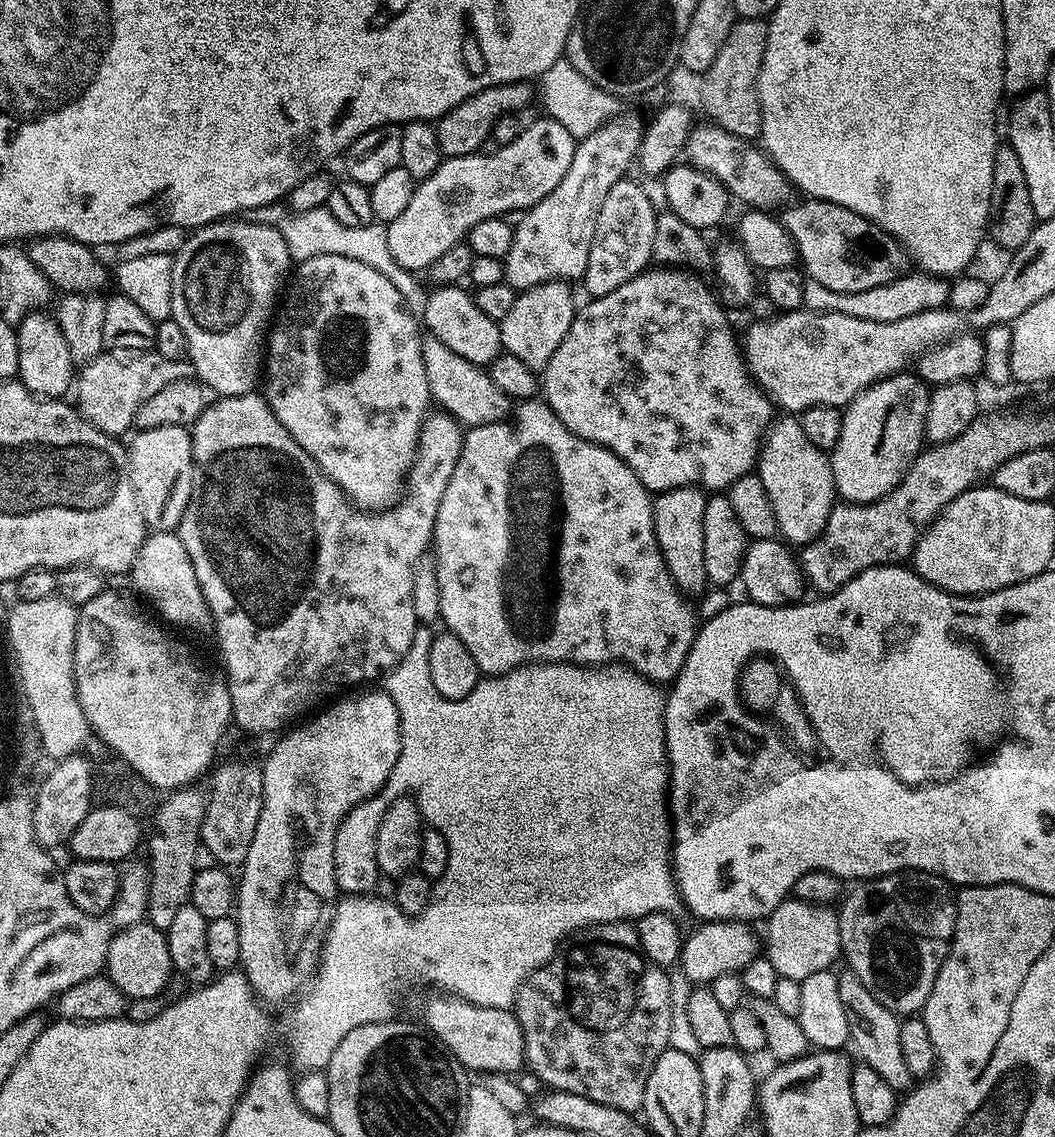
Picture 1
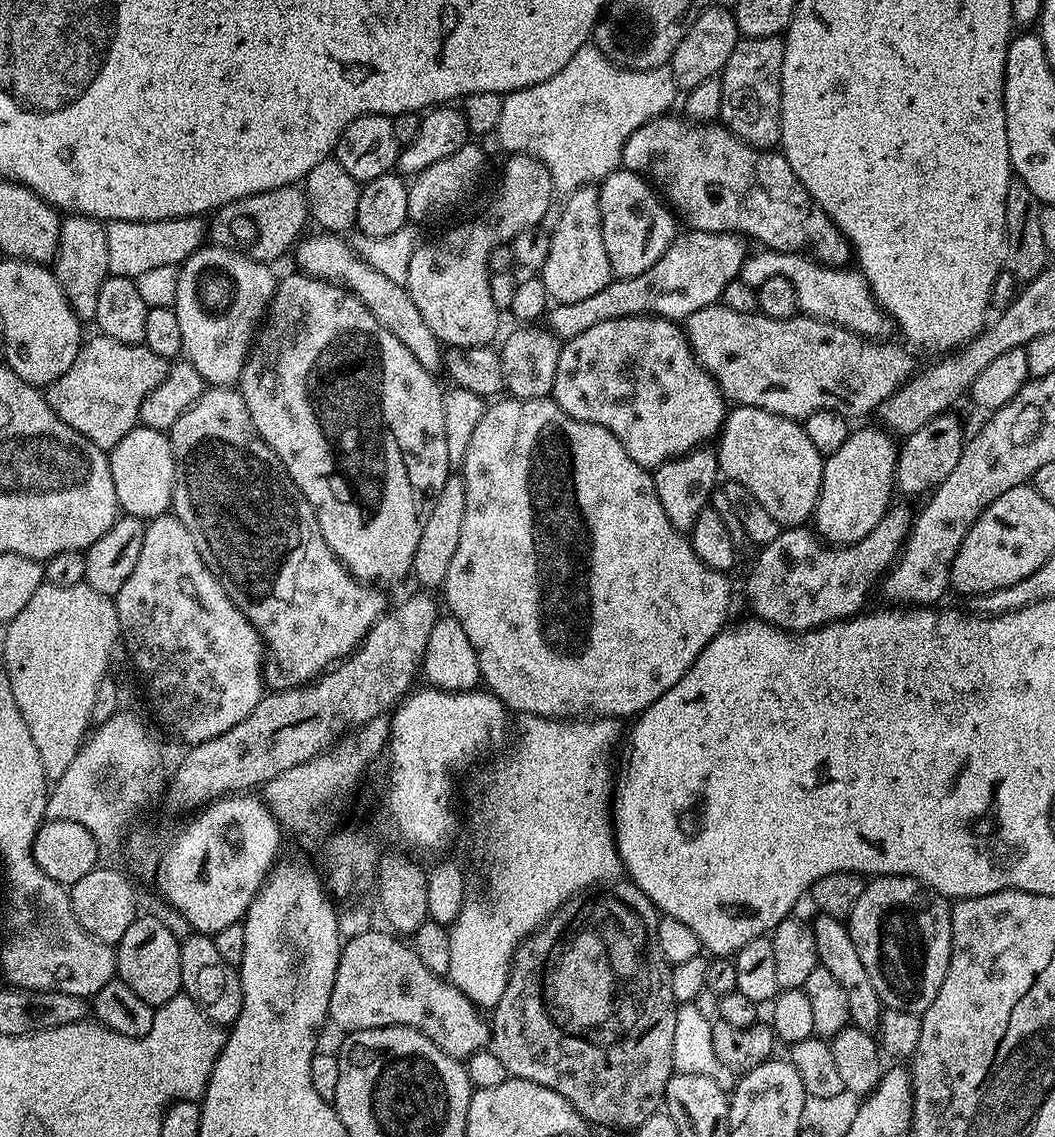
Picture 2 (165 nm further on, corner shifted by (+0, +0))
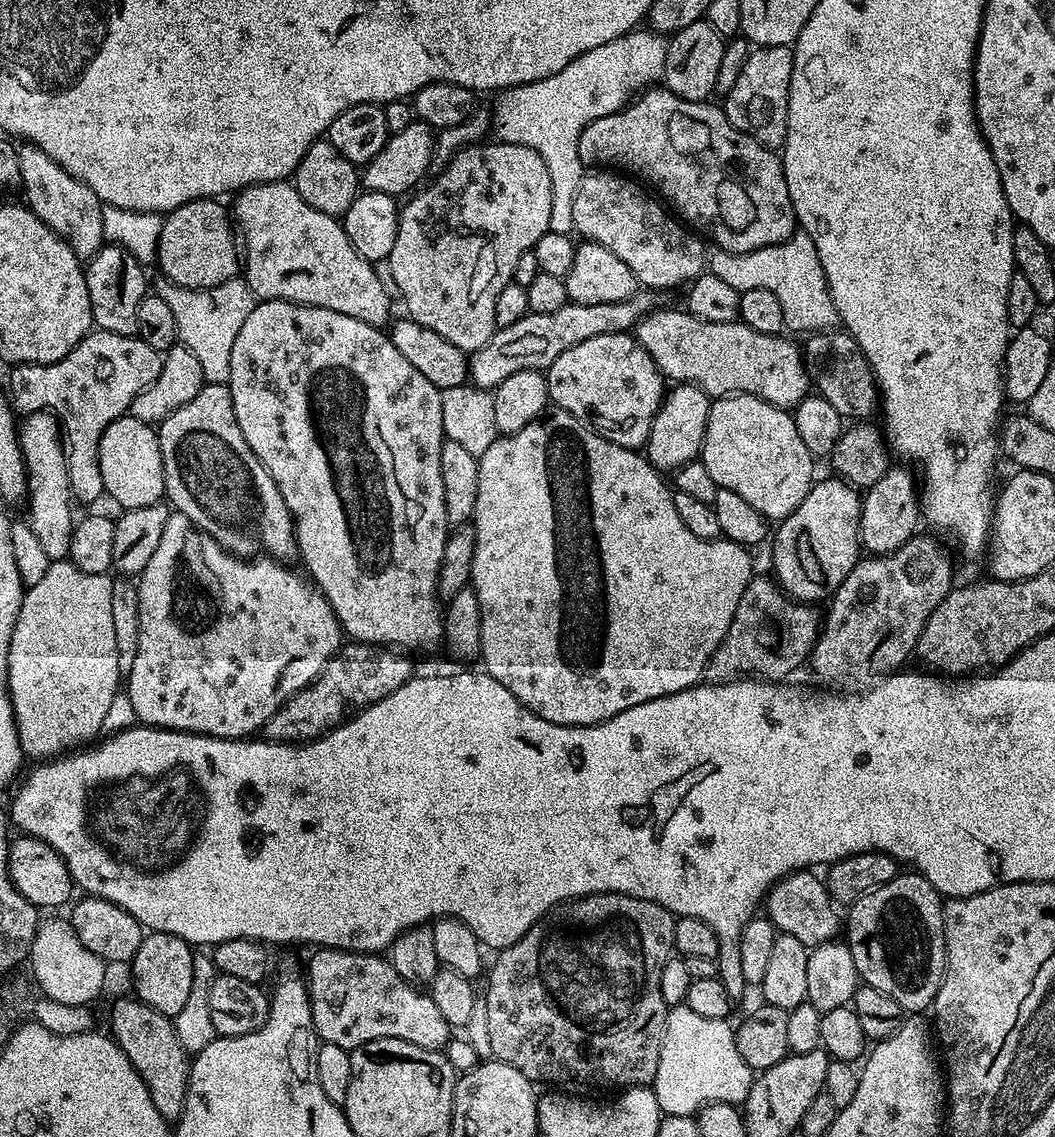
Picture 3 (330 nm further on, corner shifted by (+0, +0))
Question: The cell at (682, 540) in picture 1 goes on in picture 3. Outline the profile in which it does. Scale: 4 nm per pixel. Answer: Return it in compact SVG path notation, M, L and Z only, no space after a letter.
M676 382L665 391L658 414L654 414L652 419L646 445L646 455L653 468L668 474L699 457L711 405L712 400L708 393L701 390L697 384Z

